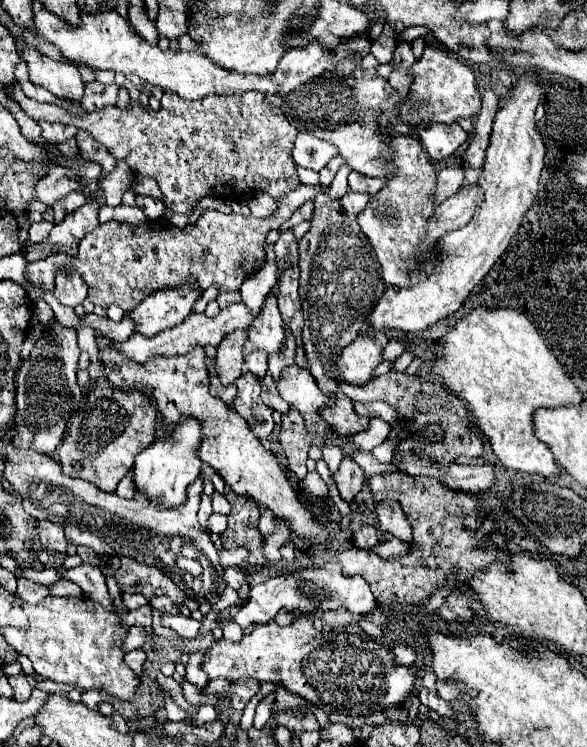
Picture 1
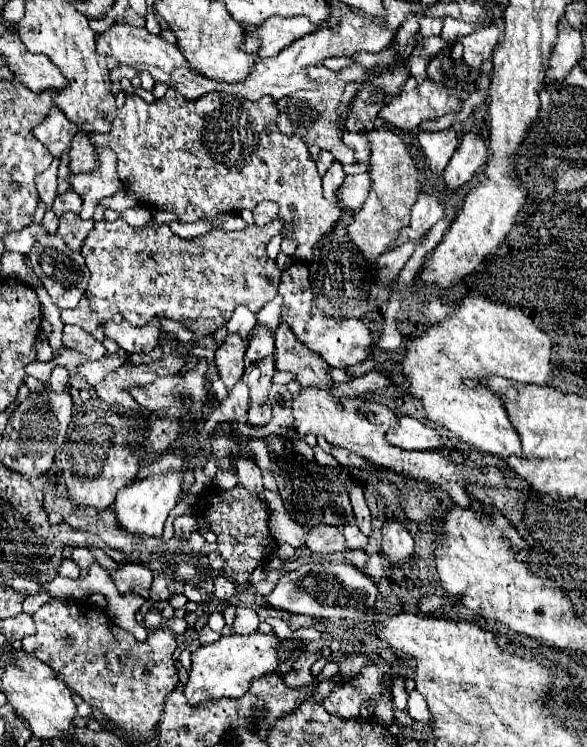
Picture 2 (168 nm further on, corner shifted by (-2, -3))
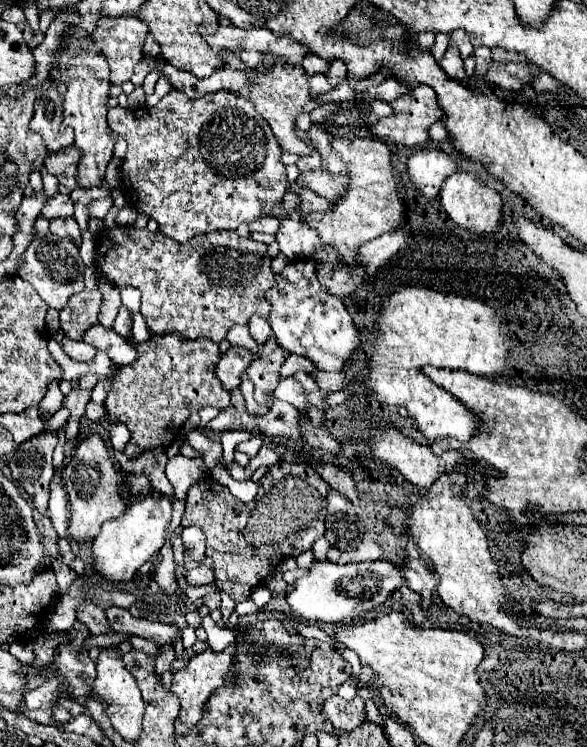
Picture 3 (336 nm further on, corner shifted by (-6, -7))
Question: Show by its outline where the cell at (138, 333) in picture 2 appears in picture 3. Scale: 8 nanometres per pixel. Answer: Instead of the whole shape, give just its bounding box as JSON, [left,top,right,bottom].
[84,325,138,365]

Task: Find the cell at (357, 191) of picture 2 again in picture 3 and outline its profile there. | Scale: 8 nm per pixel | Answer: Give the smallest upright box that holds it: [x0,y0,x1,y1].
[296,169,346,201]

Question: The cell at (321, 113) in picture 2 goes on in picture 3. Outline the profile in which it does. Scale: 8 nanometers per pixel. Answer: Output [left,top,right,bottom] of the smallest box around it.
[246,63,314,155]

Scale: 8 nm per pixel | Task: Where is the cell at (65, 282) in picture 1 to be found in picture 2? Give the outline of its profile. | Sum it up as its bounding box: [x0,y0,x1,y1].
[28,235,90,309]

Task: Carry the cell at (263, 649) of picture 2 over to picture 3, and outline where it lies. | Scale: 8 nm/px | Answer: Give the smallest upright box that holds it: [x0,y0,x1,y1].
[170,645,236,729]

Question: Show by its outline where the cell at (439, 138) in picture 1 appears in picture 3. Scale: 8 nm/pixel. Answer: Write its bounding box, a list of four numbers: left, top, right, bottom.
[406,149,456,199]

